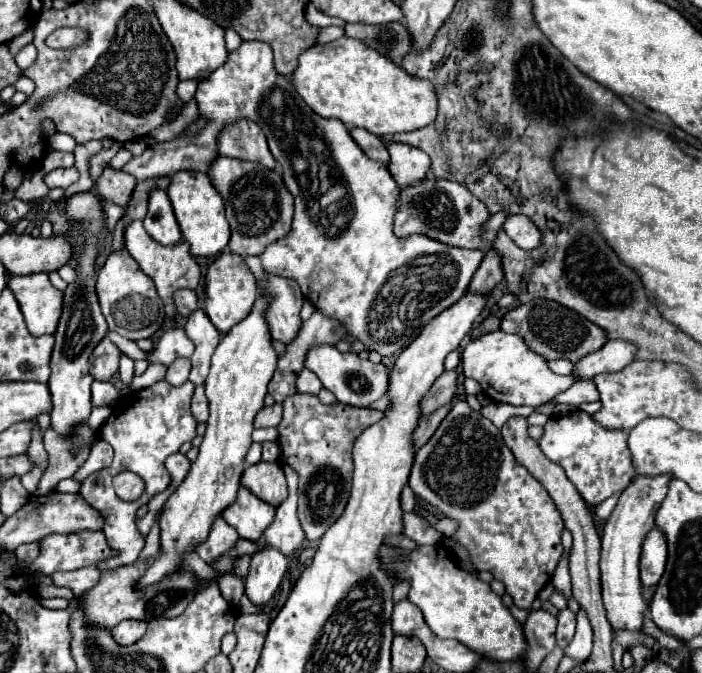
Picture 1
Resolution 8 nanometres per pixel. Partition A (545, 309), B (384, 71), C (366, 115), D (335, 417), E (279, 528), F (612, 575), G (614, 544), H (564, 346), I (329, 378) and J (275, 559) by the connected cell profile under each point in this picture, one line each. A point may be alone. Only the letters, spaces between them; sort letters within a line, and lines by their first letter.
A H
B C
D
E
F G
I
J

